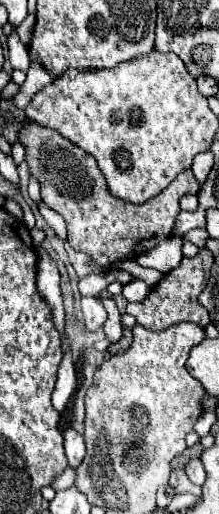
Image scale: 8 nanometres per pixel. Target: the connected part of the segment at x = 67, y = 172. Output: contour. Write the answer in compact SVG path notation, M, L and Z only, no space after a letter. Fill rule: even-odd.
M27 121L19 129L17 139L25 147L25 159L31 177L41 183L43 201L67 221L67 241L73 249L87 253L101 269L107 269L117 259L139 257L141 253L169 239L179 213L179 199L187 193L199 191L193 171L185 169L165 191L143 205L125 203L109 193L95 157L65 139L61 133L41 127L35 121Z

